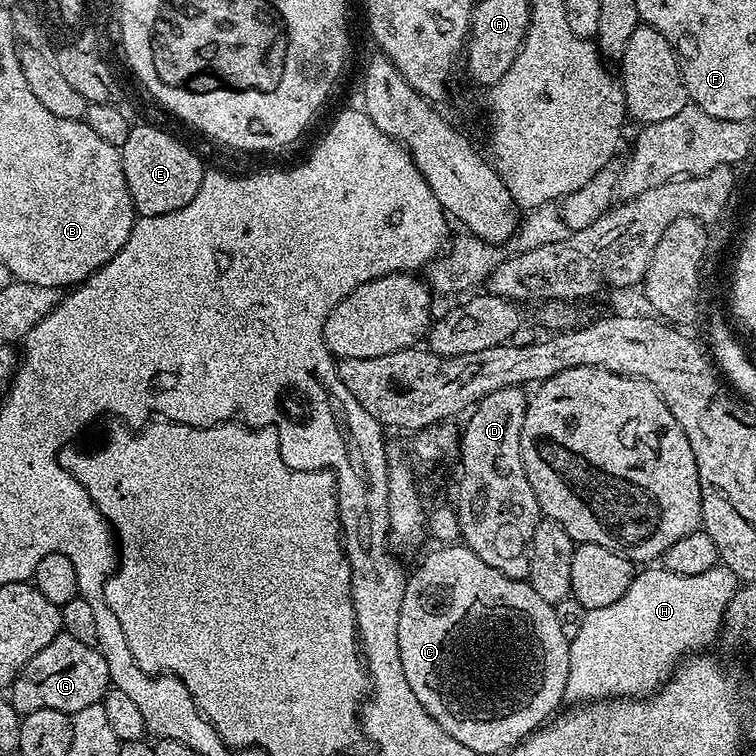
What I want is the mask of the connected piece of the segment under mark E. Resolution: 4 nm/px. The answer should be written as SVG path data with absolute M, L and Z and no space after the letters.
M152 124L129 127L120 157L126 186L132 195L132 206L140 216L170 214L189 204L194 194L198 194L206 171L206 165L182 141Z

